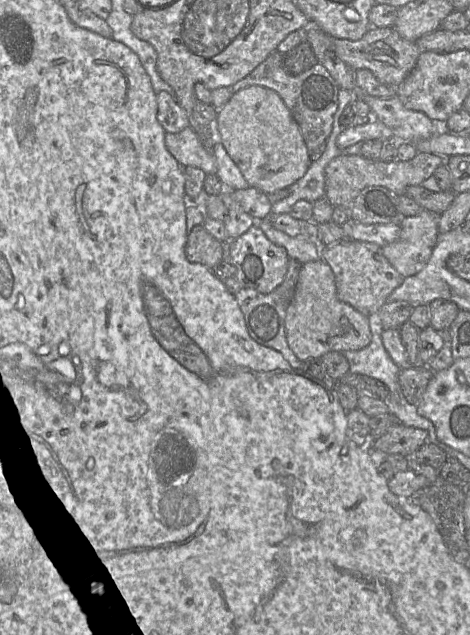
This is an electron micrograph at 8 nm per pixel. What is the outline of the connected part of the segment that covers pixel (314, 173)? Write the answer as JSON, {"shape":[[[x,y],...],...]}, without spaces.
{"shape":[[[339,88],[338,108],[334,114],[332,132],[328,138],[324,153],[318,160],[311,162],[302,178],[287,188],[287,197],[272,204],[271,214],[289,213],[293,205],[299,200],[315,202],[325,198],[325,168],[333,158],[341,154],[341,150],[336,145],[337,137],[343,131],[339,120],[344,109],[349,104],[352,104],[354,100],[353,91]]]}

